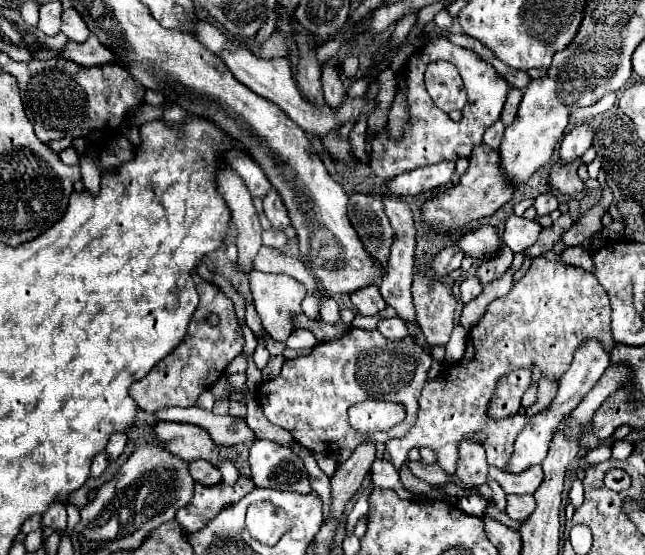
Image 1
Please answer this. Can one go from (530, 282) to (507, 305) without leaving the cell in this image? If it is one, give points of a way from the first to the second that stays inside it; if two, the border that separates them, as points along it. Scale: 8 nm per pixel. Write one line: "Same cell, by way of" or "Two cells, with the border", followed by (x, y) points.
Same cell, by way of (508, 303)

